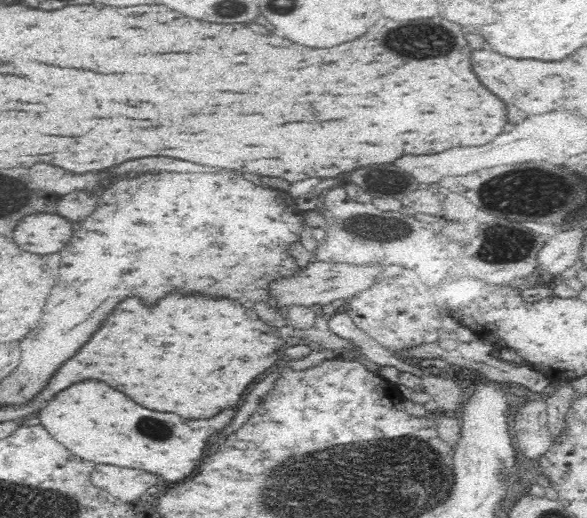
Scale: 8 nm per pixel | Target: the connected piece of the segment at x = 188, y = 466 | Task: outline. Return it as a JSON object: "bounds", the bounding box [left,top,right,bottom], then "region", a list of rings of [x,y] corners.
{"bounds":[35,380,236,480],"region":[[[82,380],[70,388],[58,392],[48,406],[39,410],[35,420],[42,423],[48,432],[62,442],[72,454],[95,465],[136,466],[156,472],[168,480],[178,480],[196,470],[202,448],[208,438],[236,412],[230,408],[214,418],[214,430],[198,420],[188,420],[178,414],[162,414],[156,410],[142,408],[126,394],[110,388],[102,380]]]}

